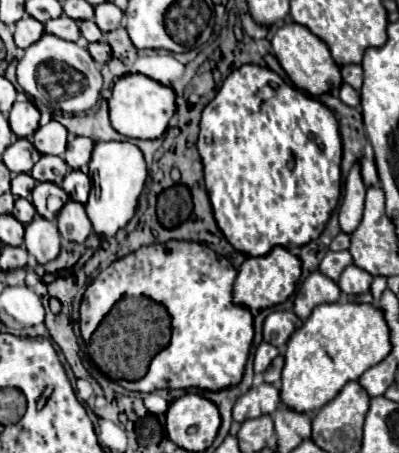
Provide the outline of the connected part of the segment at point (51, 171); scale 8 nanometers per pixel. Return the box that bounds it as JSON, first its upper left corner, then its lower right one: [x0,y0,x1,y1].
[30,155,70,185]

